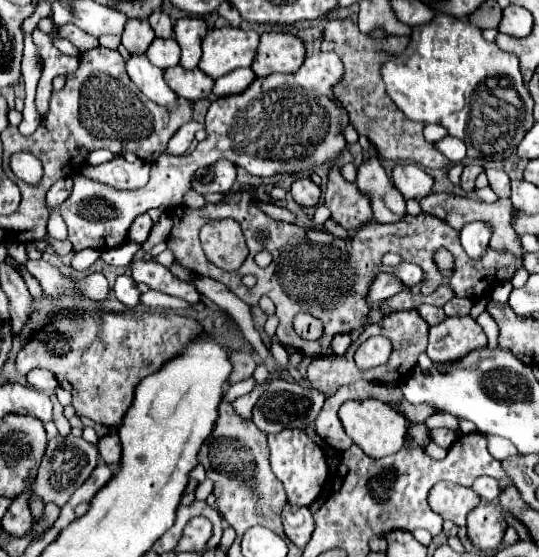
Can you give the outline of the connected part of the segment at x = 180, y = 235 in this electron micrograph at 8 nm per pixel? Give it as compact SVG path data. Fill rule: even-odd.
M248 191L230 193L220 203L208 203L200 211L194 211L190 207L180 207L180 211L176 207L172 211L174 211L172 213L174 227L166 239L166 245L174 253L176 261L180 265L184 265L186 269L190 269L194 275L204 275L204 277L222 281L224 285L230 287L232 293L236 293L248 305L254 305L254 303L258 303L258 299L262 295L268 295L274 301L276 315L280 319L280 325L276 329L276 339L282 345L300 349L306 357L316 357L320 353L326 353L326 349L336 333L364 327L366 315L370 311L370 305L364 301L364 297L368 293L370 283L374 281L376 267L380 265L380 259L384 253L398 253L400 257L404 257L404 261L420 265L428 277L426 285L422 287L422 289L428 289L428 295L440 283L448 283L454 289L456 297L480 299L480 297L486 297L496 283L510 281L512 275L516 273L516 269L522 267L522 257L514 257L512 253L498 253L492 249L488 249L484 253L480 263L472 261L470 257L466 257L466 253L460 245L458 231L444 225L444 221L440 221L438 217L432 217L428 213L420 213L416 217L406 215L404 221L398 221L396 225L382 225L382 223L372 221L372 223L368 223L368 227L358 229L352 237L338 239L330 233L322 233L316 229L304 229L304 227L268 217L266 213L262 213L260 209L256 209L252 205L252 193L248 193ZM222 217L232 217L242 225L244 237L246 237L246 243L250 249L250 255L244 261L244 265L232 273L222 271L216 265L212 265L210 261L206 261L202 255L200 241L198 241L200 227L204 223L208 223L210 219L222 219ZM442 247L448 247L448 251L454 257L454 271L450 277L438 275L440 271L434 267L434 253ZM260 249L270 251L274 257L274 261L266 269L260 269L254 263L254 255ZM244 275L256 277L256 285L252 289L242 283ZM300 311L310 313L324 323L324 335L320 339L302 341L302 337L296 335L296 331L292 327L292 319Z

